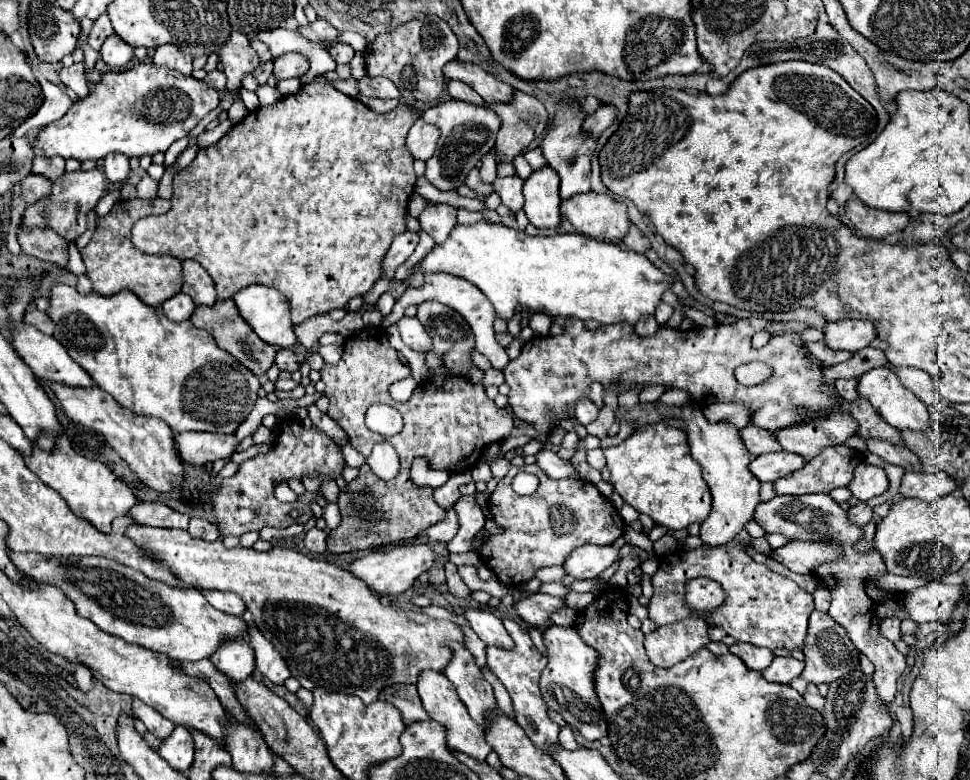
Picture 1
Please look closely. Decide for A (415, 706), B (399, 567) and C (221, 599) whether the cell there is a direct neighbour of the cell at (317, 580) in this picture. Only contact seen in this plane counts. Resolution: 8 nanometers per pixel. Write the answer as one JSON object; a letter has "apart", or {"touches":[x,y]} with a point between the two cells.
{"A":{"touches":[394,685]},"B":{"touches":[364,582]},"C":{"touches":[229,593]}}

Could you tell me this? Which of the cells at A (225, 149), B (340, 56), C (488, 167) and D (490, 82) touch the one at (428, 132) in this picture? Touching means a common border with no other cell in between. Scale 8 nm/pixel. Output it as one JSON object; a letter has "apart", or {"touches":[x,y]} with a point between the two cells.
{"A":{"touches":[406,137]},"B":"apart","C":"apart","D":"apart"}

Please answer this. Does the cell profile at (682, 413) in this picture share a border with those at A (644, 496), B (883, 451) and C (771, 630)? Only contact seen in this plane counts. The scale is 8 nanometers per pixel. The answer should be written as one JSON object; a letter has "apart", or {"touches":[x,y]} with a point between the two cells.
{"A":{"touches":[701,473]},"B":"apart","C":{"touches":[718,545]}}

